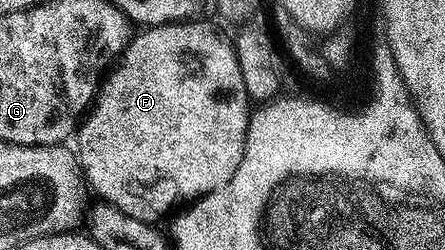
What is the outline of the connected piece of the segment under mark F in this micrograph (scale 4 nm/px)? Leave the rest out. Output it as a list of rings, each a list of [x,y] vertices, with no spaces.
[[[172,23],[170,25],[153,25],[144,28],[142,31],[136,32],[132,36],[131,41],[127,44],[127,48],[123,50],[123,58],[118,61],[116,67],[110,75],[102,82],[101,88],[93,102],[93,108],[82,118],[81,124],[77,129],[77,138],[79,137],[79,149],[77,148],[77,160],[81,166],[81,172],[85,178],[86,184],[99,192],[98,196],[107,200],[110,205],[116,205],[121,211],[125,211],[125,215],[133,215],[133,219],[141,219],[142,221],[150,221],[152,223],[158,222],[158,217],[163,217],[171,209],[171,204],[174,203],[178,197],[191,197],[190,199],[198,198],[205,193],[213,193],[215,190],[220,189],[225,183],[229,183],[229,179],[233,179],[233,175],[237,171],[237,167],[243,158],[245,151],[245,143],[247,142],[247,122],[249,120],[249,98],[245,91],[245,83],[241,79],[241,67],[237,63],[237,55],[235,54],[235,46],[230,40],[227,41],[223,37],[218,37],[215,33],[210,33],[207,29],[202,29],[201,26],[195,25],[196,23]]]

